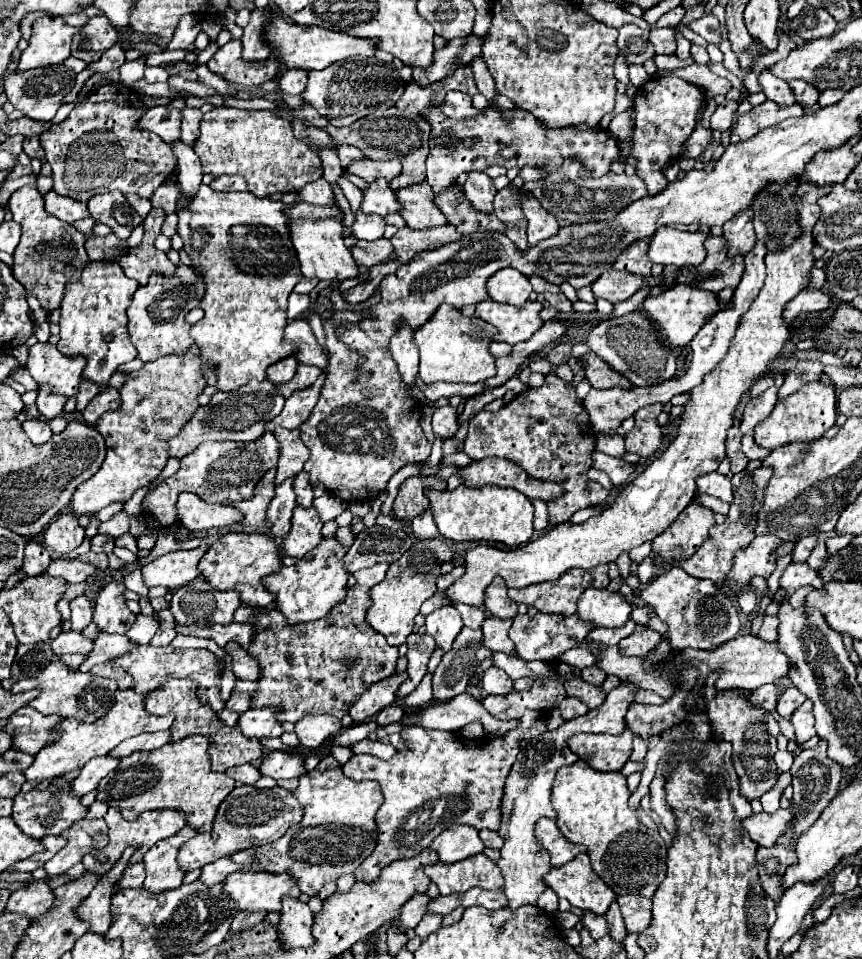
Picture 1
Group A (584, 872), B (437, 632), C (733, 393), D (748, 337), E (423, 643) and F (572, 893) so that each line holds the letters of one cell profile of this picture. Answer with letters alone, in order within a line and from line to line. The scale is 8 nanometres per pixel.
A F
B
C D
E

